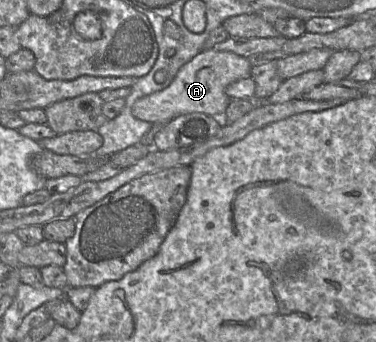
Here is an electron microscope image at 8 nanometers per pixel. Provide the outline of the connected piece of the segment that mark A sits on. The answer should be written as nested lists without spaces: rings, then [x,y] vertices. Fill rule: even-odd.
[[[213,48],[202,51],[178,70],[168,87],[136,100],[132,114],[135,118],[151,124],[168,123],[179,115],[193,112],[221,118],[231,100],[226,94],[227,86],[238,80],[250,78],[253,64],[250,58],[233,52],[216,51]]]

